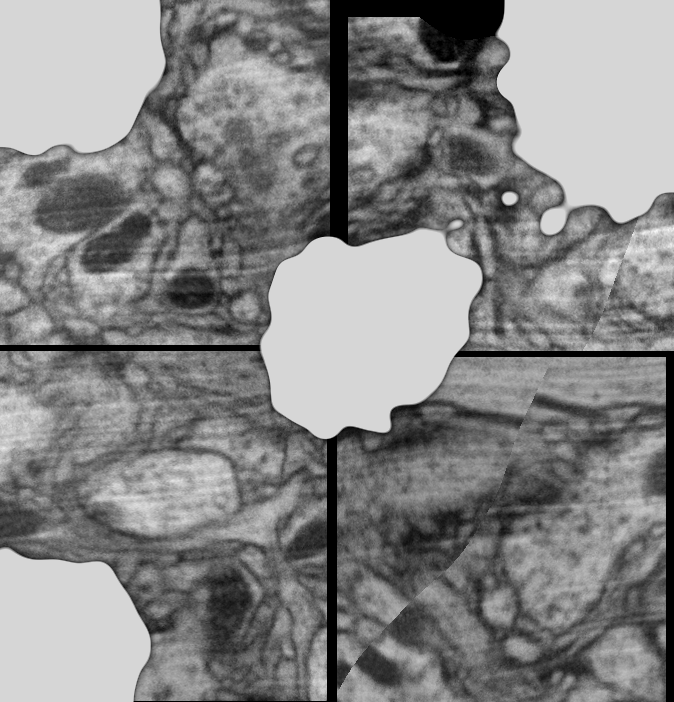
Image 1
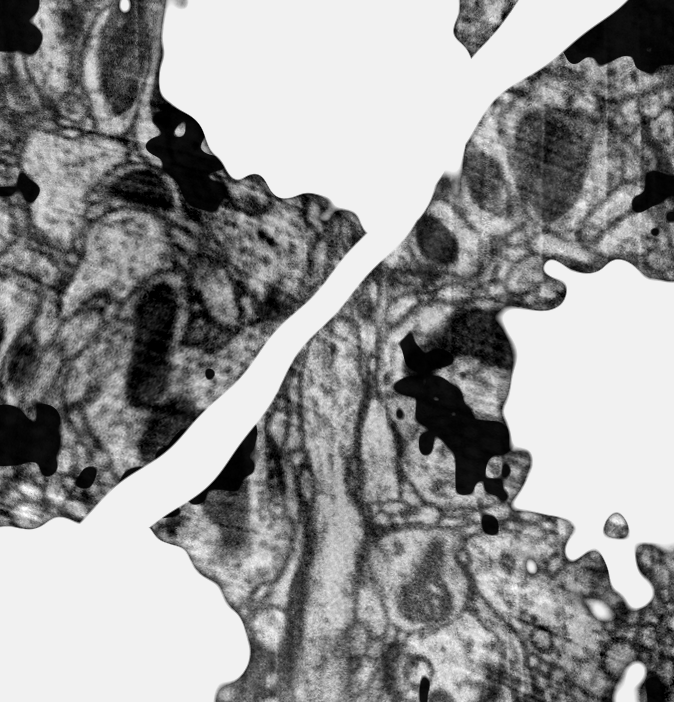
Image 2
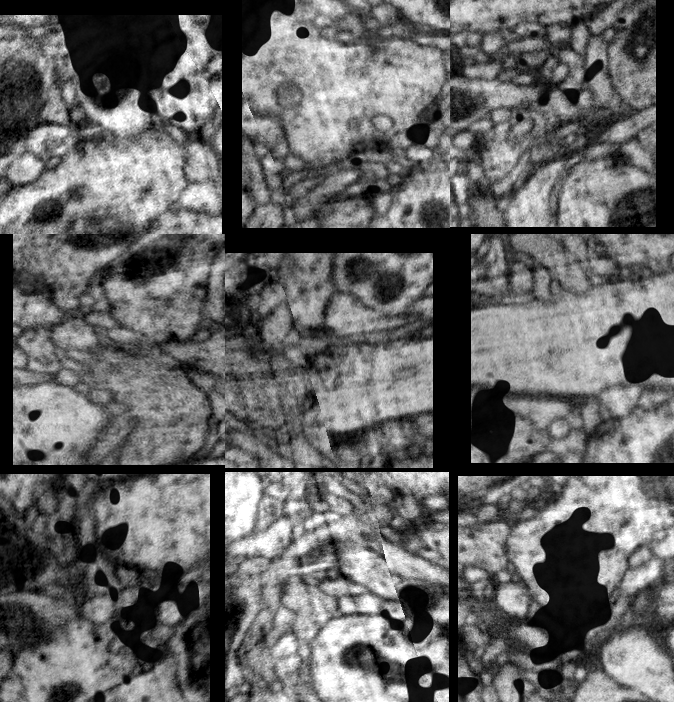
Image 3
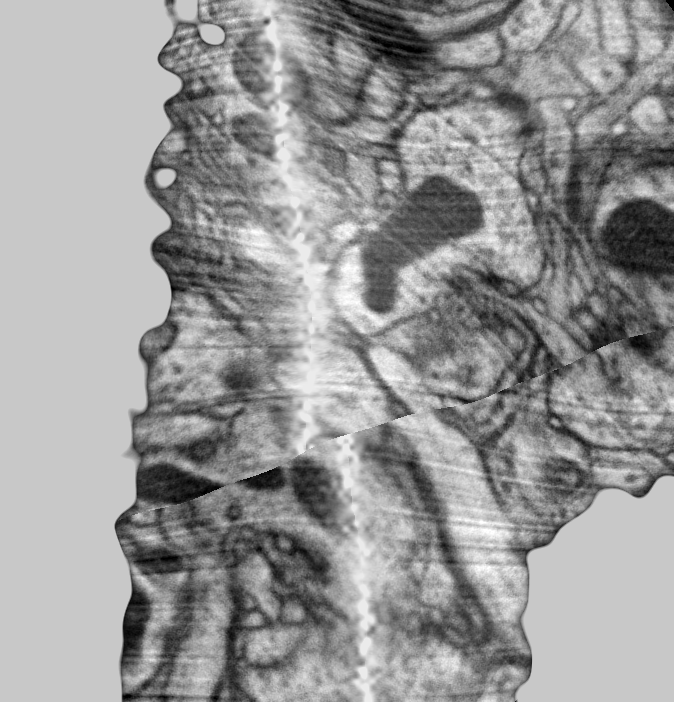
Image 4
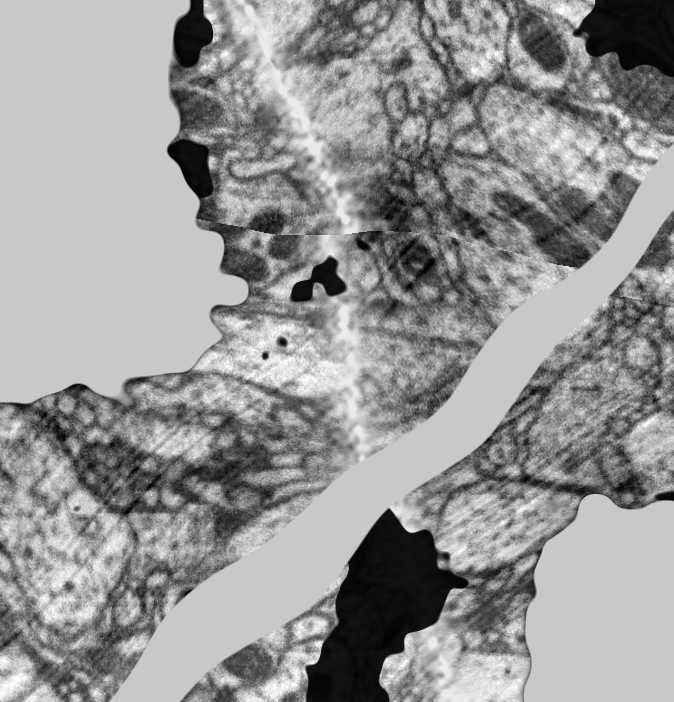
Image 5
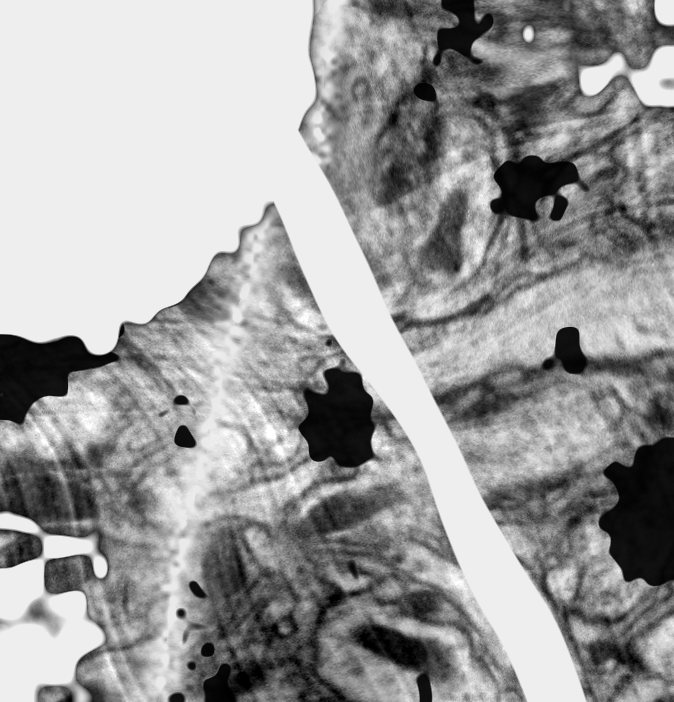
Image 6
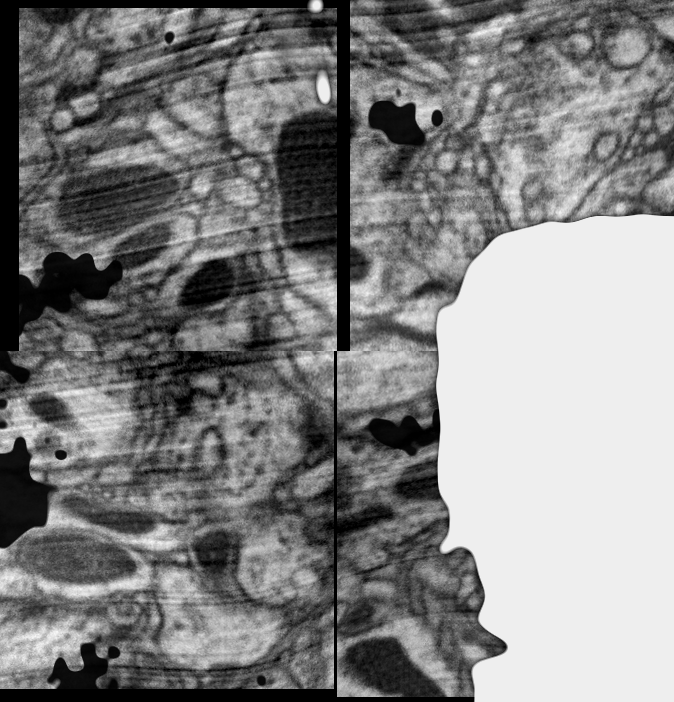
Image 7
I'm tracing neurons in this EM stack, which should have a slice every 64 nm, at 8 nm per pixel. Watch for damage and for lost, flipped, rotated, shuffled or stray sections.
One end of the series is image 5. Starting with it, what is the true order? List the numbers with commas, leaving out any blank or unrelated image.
5, 3, 1, 6, 4, 2, 7

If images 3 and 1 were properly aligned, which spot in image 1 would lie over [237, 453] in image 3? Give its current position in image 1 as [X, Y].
[215, 426]

